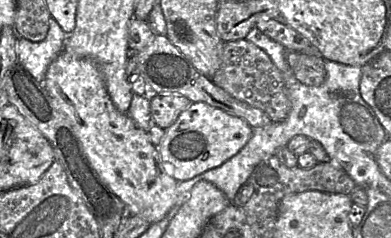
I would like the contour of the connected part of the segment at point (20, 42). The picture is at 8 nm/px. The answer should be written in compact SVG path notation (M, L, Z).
M51 19L49 30L42 41L32 42L19 36L16 42L17 62L33 76L44 80L49 65L65 50L69 34Z

